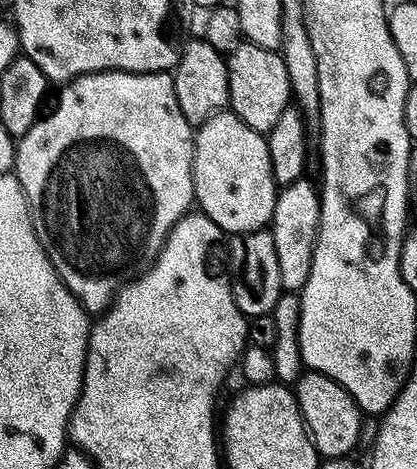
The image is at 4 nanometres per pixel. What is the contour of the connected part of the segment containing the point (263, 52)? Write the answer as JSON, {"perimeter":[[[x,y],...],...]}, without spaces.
{"perimeter":[[[244,42],[229,53],[226,62],[230,111],[241,118],[245,126],[264,134],[271,132],[293,100],[289,70],[285,70],[282,55],[274,48]]]}

